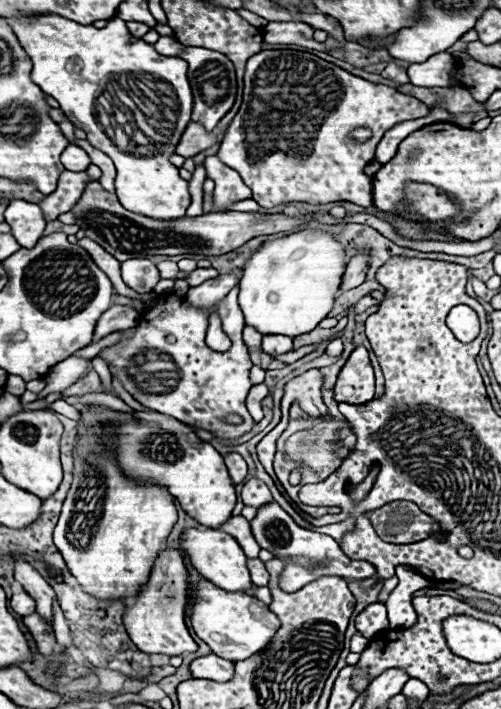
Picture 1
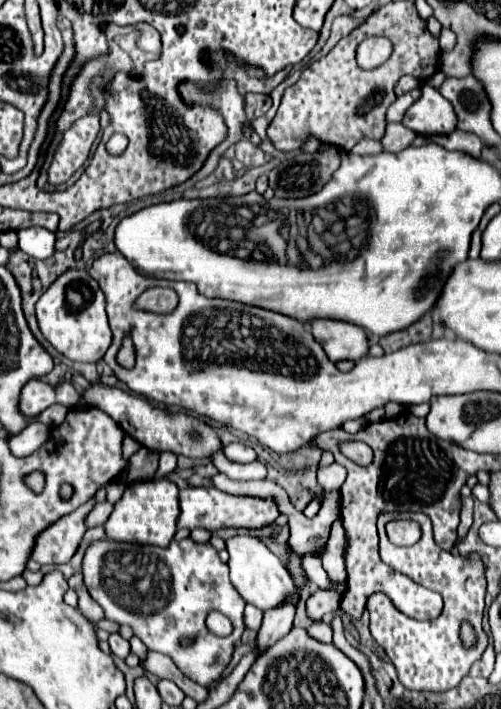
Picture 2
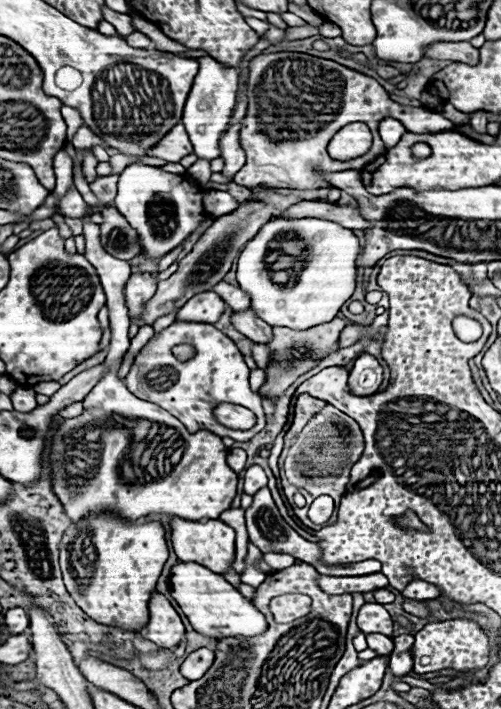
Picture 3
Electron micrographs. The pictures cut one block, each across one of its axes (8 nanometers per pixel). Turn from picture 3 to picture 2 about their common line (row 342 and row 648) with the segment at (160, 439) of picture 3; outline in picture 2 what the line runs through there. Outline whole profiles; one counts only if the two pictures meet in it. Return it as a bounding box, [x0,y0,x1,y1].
[108,634,130,658]

